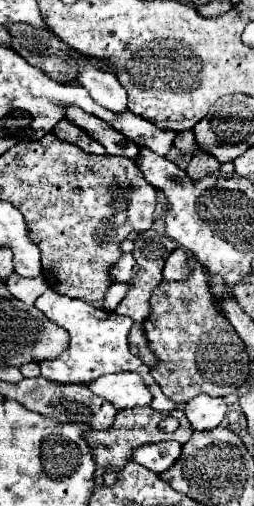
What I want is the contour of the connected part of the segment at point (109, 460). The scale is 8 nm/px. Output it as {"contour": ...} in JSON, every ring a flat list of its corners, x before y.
{"contour":[[133,407,133,409,125,409,125,411,119,411,117,413,117,419,113,423,111,429,107,431,91,431,87,433,87,441,91,443,93,447,93,453,95,453,95,461,97,461,97,471,95,471,95,483,103,483,103,471,105,467,113,467,115,471,123,469,127,465,127,461,131,459,131,451,139,445,145,445,145,443,161,443,161,441,179,441,181,445,189,441,193,429,185,417,183,411,171,411,171,415,175,419,179,419,179,427,177,431,173,433,165,433,161,431,157,425,159,421,163,419,163,415,159,411,153,411,151,407]]}

